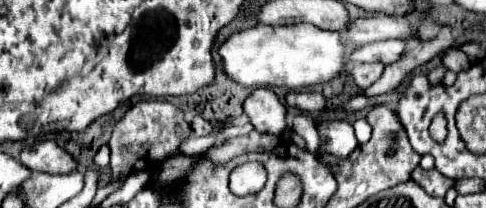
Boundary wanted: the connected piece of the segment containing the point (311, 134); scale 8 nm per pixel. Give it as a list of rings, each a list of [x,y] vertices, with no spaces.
[[[297,116],[295,122],[293,122],[293,130],[303,136],[305,144],[307,144],[307,152],[317,156],[317,152],[319,152],[319,140],[317,140],[317,128],[315,128],[313,120],[307,118],[307,116]]]

